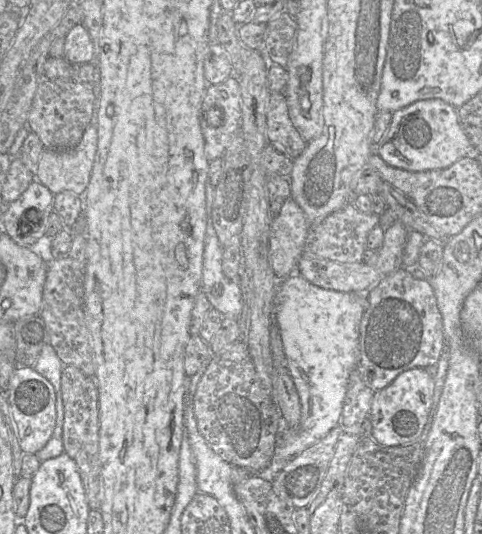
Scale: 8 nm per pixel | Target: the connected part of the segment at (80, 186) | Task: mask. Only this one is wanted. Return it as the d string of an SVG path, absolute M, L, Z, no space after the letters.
M89 123L81 141L71 151L43 150L35 179L53 195L61 192L83 195L90 181L97 145L97 127Z

